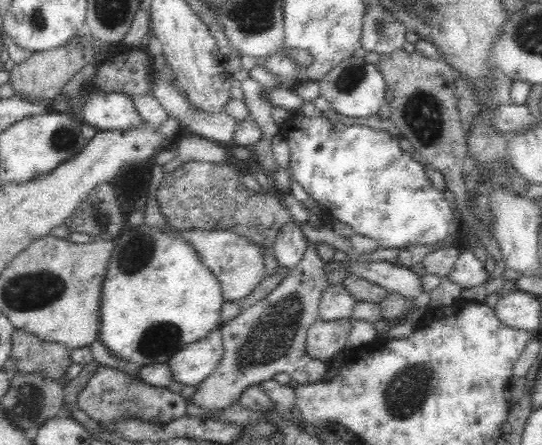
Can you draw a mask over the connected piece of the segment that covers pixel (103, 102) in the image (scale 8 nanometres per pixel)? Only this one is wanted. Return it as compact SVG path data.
M97 92L83 104L81 116L97 130L137 130L145 121L135 110L130 96Z

